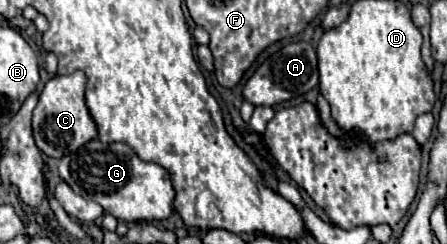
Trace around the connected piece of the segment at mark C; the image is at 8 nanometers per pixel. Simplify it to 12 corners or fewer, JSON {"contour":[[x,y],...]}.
{"contour":[[82,71],[44,85],[38,149],[60,159],[96,137]]}

